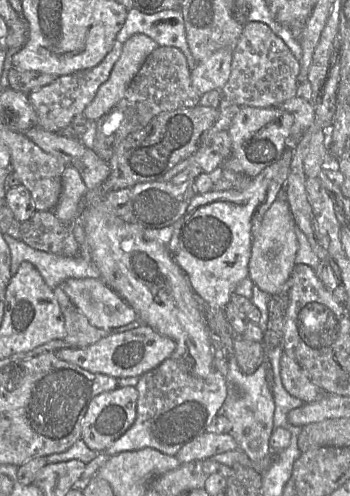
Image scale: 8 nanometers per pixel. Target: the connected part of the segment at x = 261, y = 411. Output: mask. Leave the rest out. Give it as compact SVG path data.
M233 347L228 360L228 371L225 376L227 396L224 401L224 416L231 424L230 434L237 442L238 448L265 471L270 466L270 454L272 450L269 440L273 432L275 404L270 385L267 381L265 366L259 366L250 375L244 374L237 365L233 354Z

